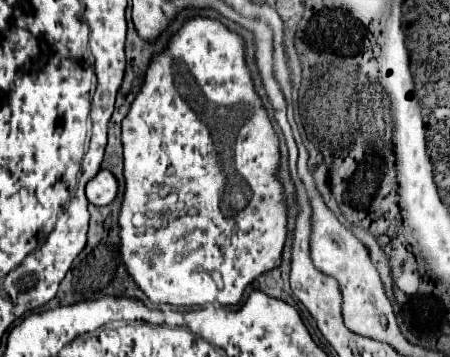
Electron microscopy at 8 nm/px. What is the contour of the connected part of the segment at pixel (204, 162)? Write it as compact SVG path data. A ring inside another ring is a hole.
M191 18L187 20L179 32L171 38L169 48L161 54L157 54L151 60L151 66L145 74L145 82L141 86L141 92L137 94L127 118L123 120L123 162L125 178L125 198L123 206L129 206L129 214L121 212L119 224L121 224L121 254L123 262L137 282L137 286L147 294L151 302L165 302L165 304L175 304L175 306L199 306L199 304L237 304L243 296L243 290L247 284L251 284L257 276L263 272L277 268L281 264L281 250L287 238L285 232L285 216L287 208L283 202L283 188L277 180L277 170L279 170L279 142L277 134L267 118L267 112L255 94L253 80L249 76L249 70L245 66L245 56L243 56L243 38L235 32L229 32L221 22L211 20L211 18ZM169 186L179 194L179 204L183 204L179 210L169 210L169 212L159 212L155 210L153 202L159 198L159 188ZM217 270L223 274L223 290L217 288L217 284L211 278L211 272Z

